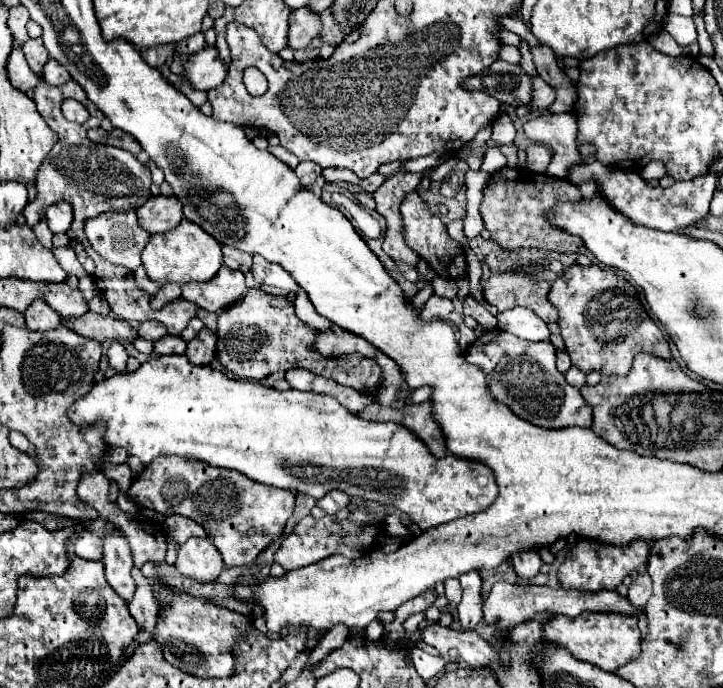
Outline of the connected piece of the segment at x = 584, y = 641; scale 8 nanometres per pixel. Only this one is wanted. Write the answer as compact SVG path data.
M581 612L577 618L553 616L543 622L543 638L555 646L567 648L577 660L599 666L605 672L613 672L627 660L639 656L641 632L635 616L607 614L607 612Z

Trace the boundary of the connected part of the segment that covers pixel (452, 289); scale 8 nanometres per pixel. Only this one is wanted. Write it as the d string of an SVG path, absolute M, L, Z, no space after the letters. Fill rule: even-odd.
M437 275L433 278L431 285L438 296L451 300L457 297L459 289L455 280Z

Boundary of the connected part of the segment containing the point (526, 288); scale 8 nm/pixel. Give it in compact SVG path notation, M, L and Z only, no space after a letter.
M519 272L491 274L484 286L485 299L491 306L495 306L499 312L515 308L515 306L523 306L523 308L533 310L545 324L551 324L551 322L557 322L557 310L555 310L555 306L551 306L547 294L549 294L549 284L531 282L531 278L523 278L523 274L519 274Z

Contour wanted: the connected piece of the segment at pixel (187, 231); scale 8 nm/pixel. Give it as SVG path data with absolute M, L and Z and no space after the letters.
M183 220L175 230L167 234L155 234L149 238L147 246L141 254L141 264L147 270L149 280L157 282L179 282L181 286L187 282L207 282L217 270L223 266L221 246L199 226L191 226L191 222Z

